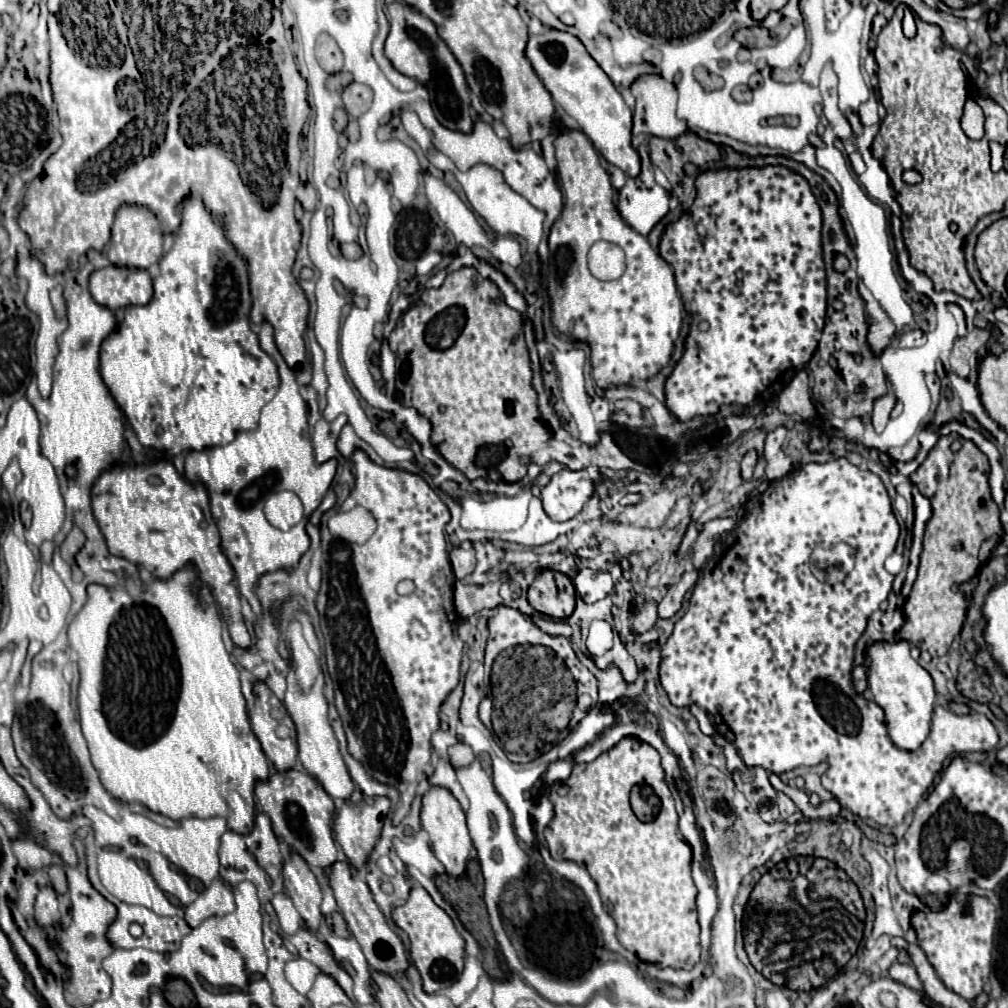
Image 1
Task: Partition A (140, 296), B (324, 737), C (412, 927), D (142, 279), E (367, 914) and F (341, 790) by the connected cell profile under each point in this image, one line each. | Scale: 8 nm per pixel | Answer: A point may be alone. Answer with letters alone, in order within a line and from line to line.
A D
B F
C
E

